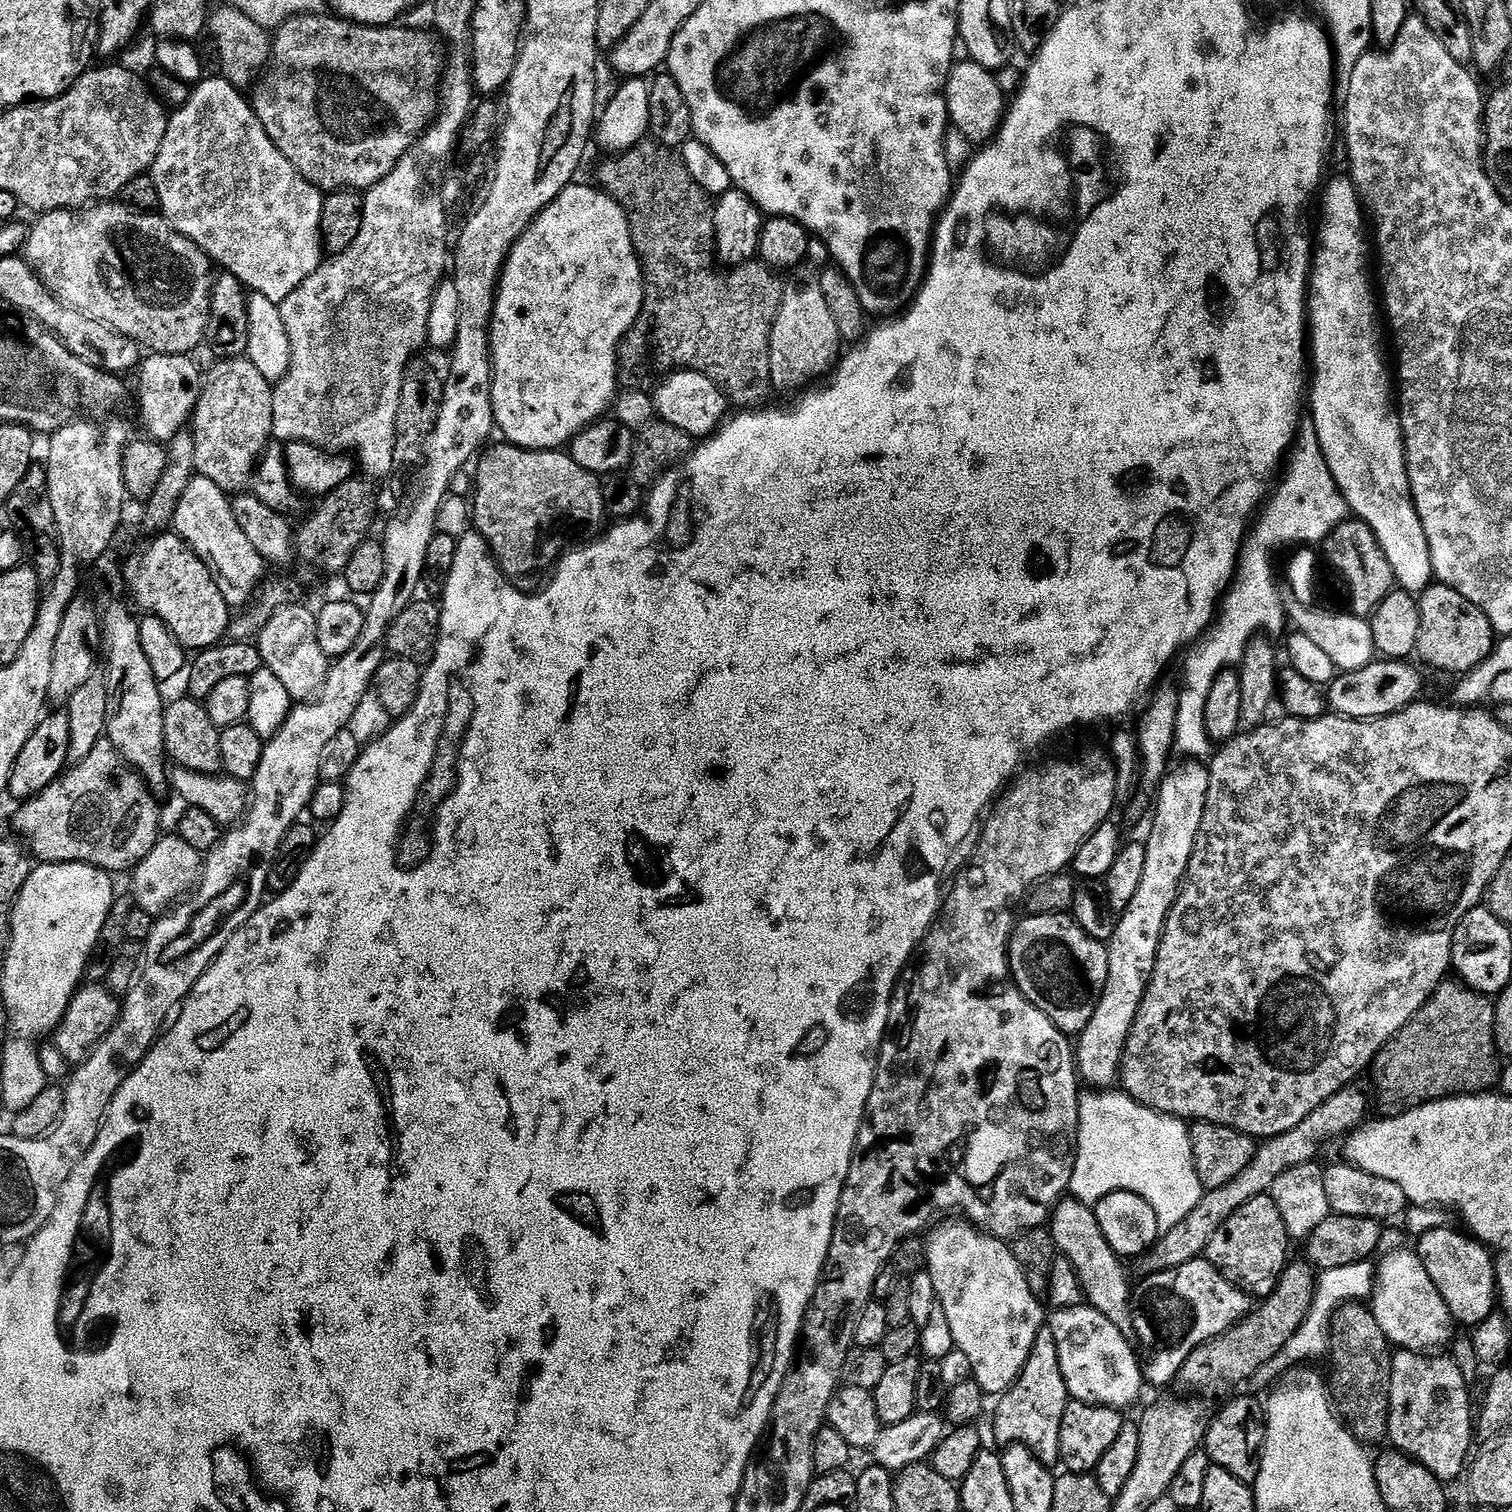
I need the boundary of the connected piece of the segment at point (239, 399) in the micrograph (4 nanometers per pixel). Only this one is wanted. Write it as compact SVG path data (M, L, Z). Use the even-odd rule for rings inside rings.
M224 358L212 369L207 369L206 379L200 390L200 400L190 421L190 431L194 438L194 462L199 475L210 478L225 494L240 494L252 483L253 472L256 471L258 458L273 439L274 406L272 405L273 385L262 374L258 374L258 366L254 366L246 358Z

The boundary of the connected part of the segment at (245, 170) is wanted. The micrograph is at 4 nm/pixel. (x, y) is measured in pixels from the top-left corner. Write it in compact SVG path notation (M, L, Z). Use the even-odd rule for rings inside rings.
M213 74L210 78L208 76L200 80L191 89L188 99L169 115L165 137L162 139L161 149L158 150L157 158L150 169L150 175L154 186L158 186L159 211L164 219L172 225L173 230L181 232L186 238L190 238L190 242L197 244L212 259L213 265L220 267L221 264L224 267L221 269L227 275L241 280L245 289L270 298L270 302L279 305L286 298L290 298L290 294L294 294L294 290L298 290L298 286L302 286L302 282L306 282L306 278L310 278L310 274L314 274L314 270L318 270L325 259L324 237L320 234L324 196L320 189L315 188L284 157L282 150L278 150L278 146L274 146L274 142L266 134L262 122L258 122L256 112L253 111L251 103L246 99L245 93L241 89L235 88L229 80L225 80L219 74Z

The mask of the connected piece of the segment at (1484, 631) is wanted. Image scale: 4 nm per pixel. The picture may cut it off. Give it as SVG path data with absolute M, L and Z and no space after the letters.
M1453 588L1440 593L1428 590L1419 597L1420 629L1416 639L1416 652L1432 668L1440 672L1465 674L1478 667L1496 647L1498 640L1490 622L1476 606L1457 596Z

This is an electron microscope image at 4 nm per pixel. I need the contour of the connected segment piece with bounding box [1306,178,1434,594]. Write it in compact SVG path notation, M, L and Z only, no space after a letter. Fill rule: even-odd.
M1343 178L1344 180L1332 180L1329 179L1327 181L1326 187L1323 189L1324 192L1324 205L1320 208L1320 233L1315 233L1314 236L1314 255L1312 257L1312 275L1310 277L1310 291L1308 294L1308 322L1306 325L1307 331L1310 333L1310 396L1312 392L1312 420L1310 420L1311 427L1315 428L1316 433L1318 434L1318 442L1322 446L1322 454L1326 458L1326 466L1330 466L1330 474L1334 474L1334 482L1338 486L1338 490L1341 494L1346 498L1346 502L1348 503L1351 515L1355 517L1357 520L1362 520L1366 526L1370 526L1370 530L1374 535L1378 538L1378 542L1382 546L1382 550L1386 554L1386 562L1390 562L1390 566L1392 567L1392 574L1395 580L1395 583L1399 585L1403 591L1411 592L1413 594L1420 594L1425 591L1429 587L1428 583L1433 583L1434 573L1432 571L1432 559L1430 558L1430 546L1426 542L1426 534L1422 530L1422 522L1418 518L1418 514L1416 513L1416 507L1414 506L1414 502L1412 501L1412 491L1410 490L1410 482L1408 481L1408 467L1406 466L1406 458L1404 457L1404 431L1400 429L1400 418L1399 415L1394 411L1394 380L1392 384L1392 380L1388 377L1388 368L1390 372L1390 364L1384 361L1384 340L1380 337L1380 324L1382 328L1382 320L1378 315L1378 296L1374 291L1374 280L1368 277L1368 260L1370 264L1370 244L1364 241L1364 228L1366 232L1366 216L1362 211L1362 205L1360 203L1360 196L1356 193L1356 187L1353 186L1351 179Z

